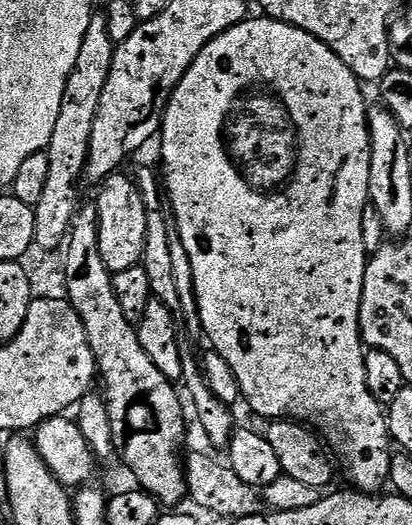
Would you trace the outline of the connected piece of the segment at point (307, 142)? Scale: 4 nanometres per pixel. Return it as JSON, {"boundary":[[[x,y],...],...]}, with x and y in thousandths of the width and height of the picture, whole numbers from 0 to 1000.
{"boundary":[[[648,30],[604,32],[600,38],[578,44],[573,50],[556,53],[546,65],[532,65],[519,76],[510,76],[510,84],[500,84],[500,91],[490,91],[490,99],[461,122],[461,130],[442,145],[442,152],[427,164],[427,171],[417,179],[415,190],[408,194],[408,204],[398,208],[398,238],[393,242],[393,265],[398,272],[391,274],[388,286],[398,291],[398,331],[393,328],[396,345],[408,345],[408,370],[403,362],[403,377],[417,383],[417,400],[427,406],[422,427],[437,436],[437,455],[442,465],[451,465],[451,480],[461,488],[461,510],[471,526],[471,556],[476,558],[476,577],[485,589],[485,627],[515,653],[512,665],[529,669],[539,678],[539,686],[549,686],[549,693],[558,693],[558,709],[568,709],[573,728],[583,733],[583,747],[590,764],[602,764],[602,773],[621,789],[633,789],[641,800],[716,800],[731,808],[745,808],[755,817],[769,821],[791,844],[799,859],[811,867],[813,878],[835,886],[835,895],[845,901],[845,910],[857,928],[867,935],[881,937],[886,943],[903,945],[922,933],[944,916],[951,901],[951,874],[956,870],[954,859],[942,859],[947,851],[947,836],[942,830],[942,798],[937,794],[934,775],[917,762],[908,762],[908,754],[898,754],[893,733],[888,731],[888,693],[883,691],[883,676],[888,661],[874,640],[874,573],[879,571],[879,556],[883,554],[883,520],[893,509],[893,495],[898,484],[883,476],[881,450],[879,450],[879,408],[881,398],[896,389],[893,360],[898,358],[898,259],[893,257],[893,213],[898,208],[896,196],[883,196],[883,179],[879,158],[857,133],[816,105],[808,95],[791,84],[782,84],[757,65],[743,63],[738,57],[723,55],[721,50],[706,50],[692,42],[675,42],[665,34]]]}

